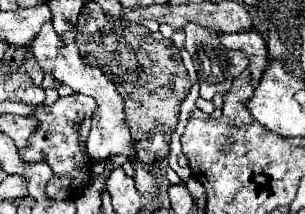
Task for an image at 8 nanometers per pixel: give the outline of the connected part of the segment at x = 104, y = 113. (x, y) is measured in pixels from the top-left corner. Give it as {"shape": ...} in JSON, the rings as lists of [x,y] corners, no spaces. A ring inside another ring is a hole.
{"shape":[[[49,21],[43,25],[41,33],[37,33],[37,37],[33,37],[29,49],[45,73],[51,73],[53,79],[69,85],[75,93],[85,93],[97,101],[97,117],[93,117],[93,125],[91,125],[91,133],[89,133],[89,155],[93,159],[105,159],[109,155],[135,157],[133,139],[131,139],[129,129],[125,127],[123,101],[121,101],[119,93],[115,91],[115,85],[101,73],[101,69],[91,67],[83,61],[77,45],[75,45],[75,33],[69,31],[65,35],[59,35]]]}

